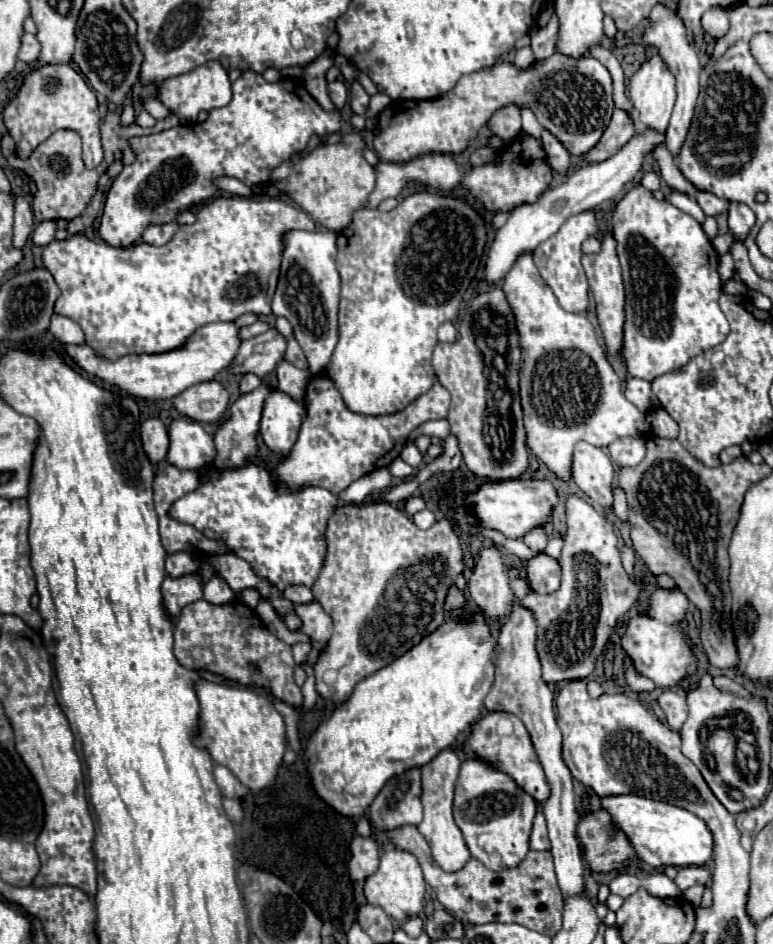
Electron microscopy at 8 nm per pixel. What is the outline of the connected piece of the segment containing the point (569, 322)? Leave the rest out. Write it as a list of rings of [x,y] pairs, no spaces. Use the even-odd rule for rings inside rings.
[[[523,254],[511,272],[503,280],[503,292],[515,316],[515,326],[519,334],[519,348],[521,348],[521,380],[519,380],[519,394],[527,430],[527,446],[531,452],[541,458],[551,472],[559,478],[569,480],[569,466],[573,456],[573,446],[579,440],[587,440],[595,446],[609,446],[621,436],[643,436],[651,432],[651,424],[643,412],[639,412],[621,392],[621,382],[613,372],[609,360],[605,358],[605,350],[599,346],[595,338],[593,324],[583,314],[569,314],[561,310],[555,294],[539,276],[539,270],[533,264],[531,254]]]

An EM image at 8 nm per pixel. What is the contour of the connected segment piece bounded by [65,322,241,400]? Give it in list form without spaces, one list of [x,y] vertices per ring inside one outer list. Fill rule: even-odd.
[[[217,322],[197,328],[195,334],[181,348],[163,354],[129,354],[117,360],[109,360],[93,352],[93,348],[89,346],[65,346],[65,350],[87,374],[119,386],[135,398],[169,400],[193,384],[213,380],[213,376],[227,368],[229,362],[235,358],[239,344],[239,328],[233,322]]]

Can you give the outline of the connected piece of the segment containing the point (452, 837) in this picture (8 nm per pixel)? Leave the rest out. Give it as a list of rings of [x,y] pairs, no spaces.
[[[443,750],[441,754],[437,754],[433,758],[433,762],[425,764],[421,768],[421,802],[423,802],[423,822],[417,826],[419,832],[423,834],[423,838],[429,842],[431,846],[431,854],[435,858],[435,862],[445,870],[445,872],[453,872],[459,870],[469,858],[469,850],[463,842],[461,830],[457,828],[457,824],[453,822],[453,786],[457,780],[457,772],[459,772],[459,758],[453,750]]]

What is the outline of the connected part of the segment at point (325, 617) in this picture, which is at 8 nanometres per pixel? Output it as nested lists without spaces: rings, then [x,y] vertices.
[[[311,600],[307,604],[293,604],[293,610],[301,620],[301,628],[297,632],[307,634],[313,640],[313,648],[323,650],[325,642],[331,638],[333,632],[331,616],[317,600]]]

